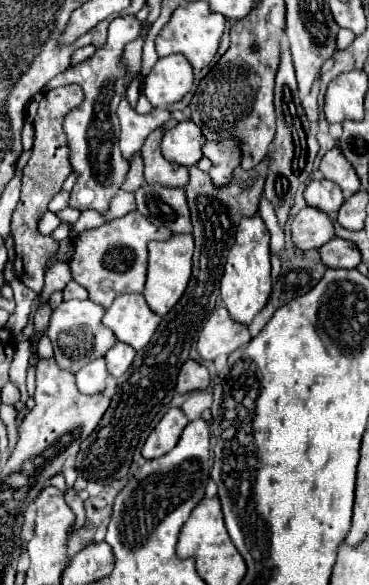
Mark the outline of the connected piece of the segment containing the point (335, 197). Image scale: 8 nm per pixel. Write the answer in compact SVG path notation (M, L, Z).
M316 178L312 180L306 190L304 190L304 198L306 198L306 204L312 206L312 208L318 208L326 214L332 214L332 212L338 212L338 208L342 206L344 202L344 194L342 190L336 186L336 182L332 180L326 180L326 178Z

